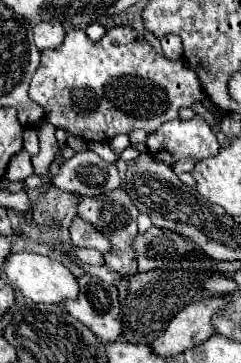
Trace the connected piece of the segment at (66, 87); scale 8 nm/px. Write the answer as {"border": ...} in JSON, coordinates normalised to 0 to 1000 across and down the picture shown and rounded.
{"border":[[[539,69],[448,80],[415,113],[382,113],[340,80],[290,80],[249,135],[174,140],[174,168],[124,223],[116,256],[149,284],[191,300],[191,328],[224,350],[340,377],[349,388],[423,394],[448,394],[473,372],[539,366],[556,355],[639,366],[672,339],[739,328],[747,300],[855,273],[822,207],[797,201],[763,163],[705,168],[680,146],[639,140],[639,129]]]}

